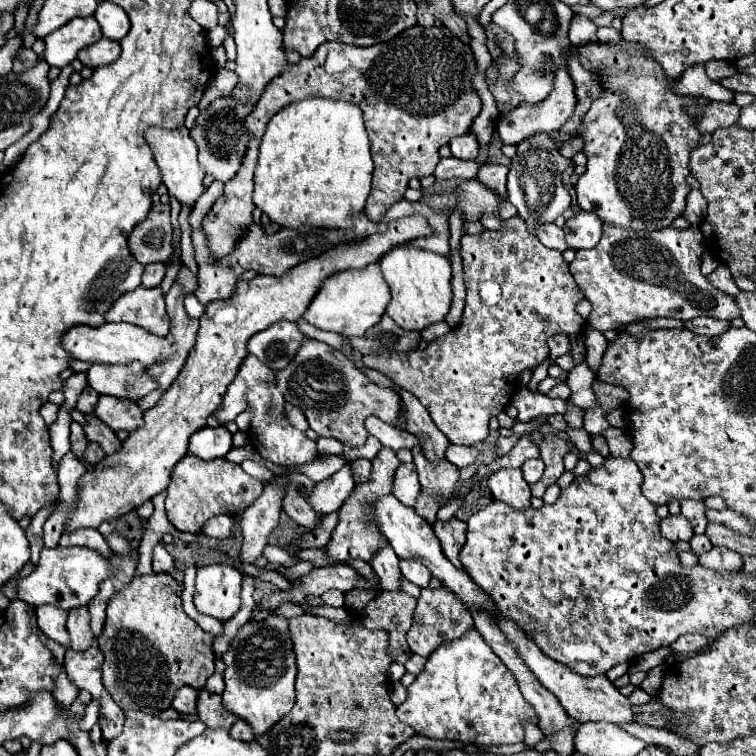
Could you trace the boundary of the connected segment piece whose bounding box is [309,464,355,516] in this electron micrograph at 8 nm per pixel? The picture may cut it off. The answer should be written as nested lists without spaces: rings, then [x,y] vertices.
[[[347,464],[337,474],[333,474],[329,480],[315,484],[313,494],[309,494],[309,504],[321,516],[337,512],[341,508],[341,504],[345,502],[345,498],[349,496],[349,492],[353,490],[353,486],[355,486],[355,482],[351,476],[351,468]]]

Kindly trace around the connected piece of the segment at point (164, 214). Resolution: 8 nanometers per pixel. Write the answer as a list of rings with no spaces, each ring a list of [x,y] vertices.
[[[155,204],[149,218],[135,226],[129,234],[129,248],[133,258],[143,266],[151,262],[165,262],[173,254],[173,228],[169,222],[169,206]]]

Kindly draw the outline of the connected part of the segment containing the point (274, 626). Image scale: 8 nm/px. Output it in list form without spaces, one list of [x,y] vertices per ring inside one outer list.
[[[271,614],[263,622],[247,622],[239,628],[231,642],[231,648],[223,654],[225,668],[225,692],[223,706],[237,718],[251,722],[253,734],[265,734],[277,724],[295,704],[295,652],[289,638],[287,618]]]

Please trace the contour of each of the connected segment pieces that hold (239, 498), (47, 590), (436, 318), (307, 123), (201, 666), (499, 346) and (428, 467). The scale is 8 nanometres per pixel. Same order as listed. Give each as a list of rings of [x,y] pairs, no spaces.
[[[187,454],[171,474],[171,482],[167,486],[165,510],[169,522],[181,530],[199,534],[201,526],[219,514],[237,516],[241,510],[251,506],[263,492],[263,482],[249,476],[239,464],[229,462],[227,458],[215,458],[213,462],[201,462],[201,458],[193,458]]]
[[[77,546],[43,548],[35,570],[25,578],[17,578],[17,598],[31,604],[33,608],[43,604],[53,604],[63,610],[87,606],[97,594],[99,584],[105,578],[109,578],[111,574],[109,566],[111,558],[103,558],[99,552],[89,548],[77,548]]]
[[[397,246],[379,260],[379,266],[393,296],[385,314],[393,318],[397,326],[405,330],[421,332],[423,328],[445,320],[451,306],[451,298],[453,298],[451,264],[445,256],[429,252],[429,250],[421,250],[421,248]]]
[[[309,98],[295,104],[289,104],[277,112],[261,138],[259,160],[255,170],[255,206],[269,216],[271,222],[279,226],[299,228],[299,226],[317,226],[317,228],[353,228],[353,216],[365,208],[365,200],[371,190],[371,172],[373,160],[369,152],[369,138],[363,124],[361,110],[343,100],[329,98]]]
[[[149,574],[135,576],[131,584],[117,592],[107,606],[107,622],[103,626],[101,638],[97,638],[99,650],[105,654],[103,662],[103,686],[111,698],[121,706],[121,710],[141,710],[149,714],[159,714],[167,710],[175,698],[175,692],[183,686],[202,689],[205,680],[215,672],[213,640],[215,636],[203,632],[195,620],[191,620],[181,604],[183,586],[169,574]]]
[[[513,216],[509,218],[501,230],[483,230],[481,234],[465,234],[461,238],[461,256],[463,256],[463,268],[465,268],[465,286],[467,286],[467,304],[465,304],[465,310],[463,310],[463,320],[459,324],[459,328],[451,330],[449,334],[445,334],[443,338],[437,338],[433,342],[427,344],[425,350],[417,352],[393,352],[393,354],[379,354],[379,356],[363,356],[363,364],[367,368],[373,368],[373,370],[379,370],[381,374],[385,374],[387,378],[391,378],[397,386],[409,390],[411,394],[415,394],[421,404],[429,410],[435,426],[449,438],[451,444],[465,444],[465,446],[475,446],[479,442],[483,442],[487,436],[489,436],[489,420],[491,416],[497,416],[499,412],[503,412],[513,396],[513,392],[517,390],[517,380],[519,380],[519,374],[523,370],[533,370],[535,366],[539,366],[547,356],[549,356],[549,346],[547,346],[547,338],[557,334],[557,332],[563,332],[563,334],[573,334],[573,332],[581,332],[583,326],[585,326],[585,320],[577,314],[575,306],[585,298],[581,294],[581,288],[577,286],[577,282],[573,280],[571,272],[569,272],[569,264],[563,260],[563,254],[557,252],[557,250],[551,250],[547,246],[543,246],[535,236],[529,234],[529,228],[525,226],[525,222],[519,218],[519,216]]]
[[[417,446],[413,450],[413,464],[423,490],[429,490],[429,494],[441,494],[441,498],[445,498],[445,494],[453,494],[453,486],[459,482],[459,470],[451,462],[441,460],[435,466],[423,456],[421,446]]]

